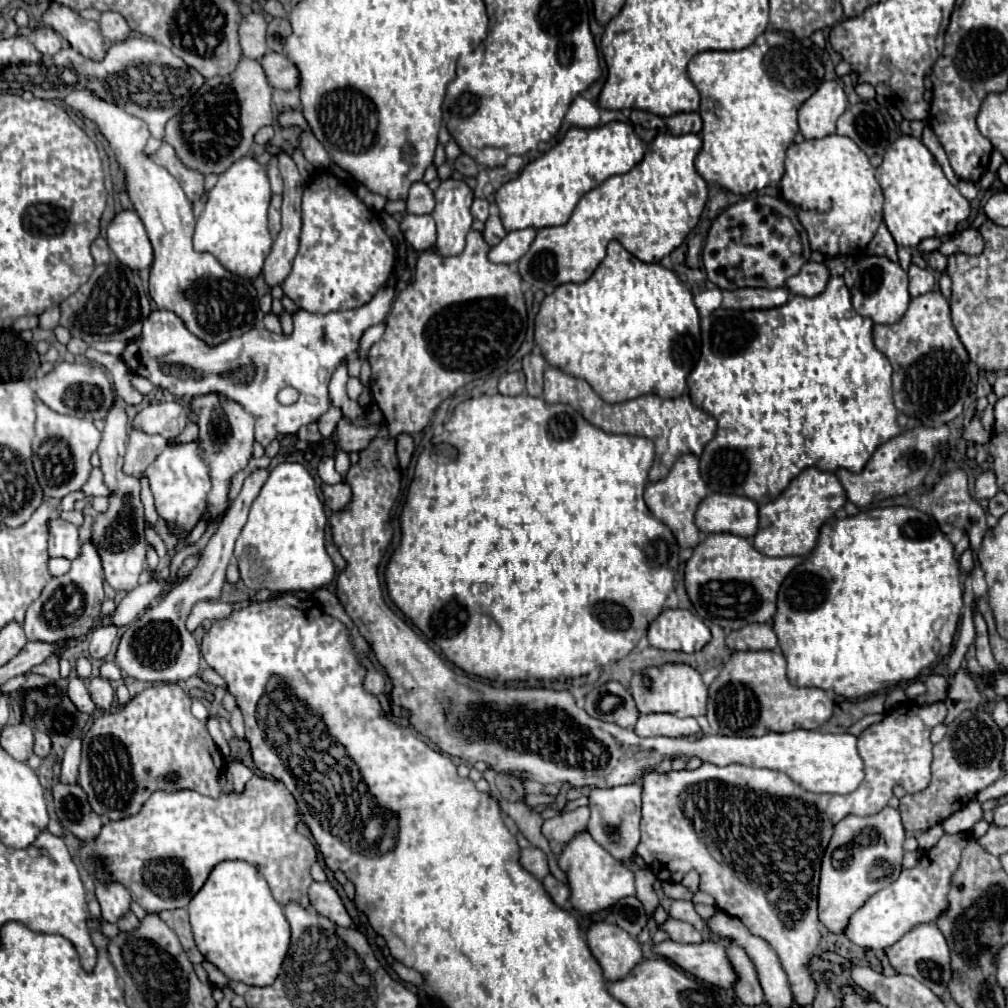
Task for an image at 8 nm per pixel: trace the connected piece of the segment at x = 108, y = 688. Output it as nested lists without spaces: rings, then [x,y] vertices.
[[[92,677],[88,683],[88,693],[98,705],[98,709],[108,709],[114,703],[114,689],[110,681],[104,677]]]

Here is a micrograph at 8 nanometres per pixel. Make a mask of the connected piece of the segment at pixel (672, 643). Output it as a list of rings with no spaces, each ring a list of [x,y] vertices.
[[[665,608],[648,627],[650,647],[664,651],[700,651],[710,641],[710,629],[690,610]]]

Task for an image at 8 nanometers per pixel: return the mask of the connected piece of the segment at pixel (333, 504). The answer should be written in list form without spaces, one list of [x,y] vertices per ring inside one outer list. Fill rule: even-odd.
[[[322,483],[320,489],[322,489],[324,503],[326,503],[332,511],[342,509],[342,507],[350,501],[350,497],[352,497],[350,487],[348,487],[346,483],[336,483],[336,485],[326,485],[326,483]]]

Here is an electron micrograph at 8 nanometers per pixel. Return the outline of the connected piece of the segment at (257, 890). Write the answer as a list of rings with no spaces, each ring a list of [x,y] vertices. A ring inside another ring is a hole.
[[[224,861],[214,867],[204,887],[188,905],[194,941],[206,961],[216,965],[230,981],[266,987],[282,969],[290,947],[290,925],[272,897],[260,871],[246,861]]]

